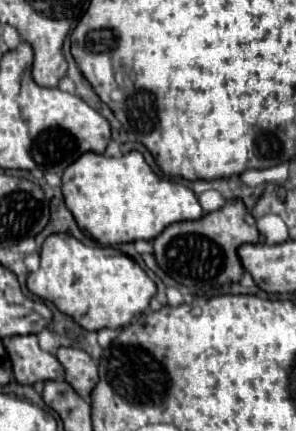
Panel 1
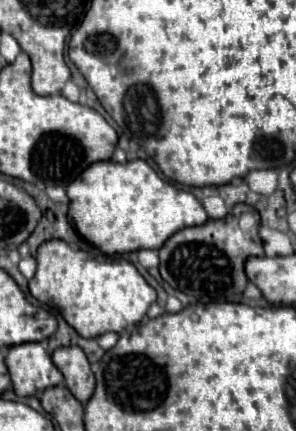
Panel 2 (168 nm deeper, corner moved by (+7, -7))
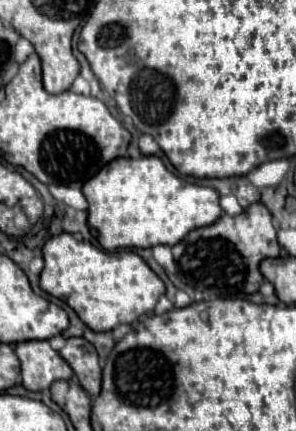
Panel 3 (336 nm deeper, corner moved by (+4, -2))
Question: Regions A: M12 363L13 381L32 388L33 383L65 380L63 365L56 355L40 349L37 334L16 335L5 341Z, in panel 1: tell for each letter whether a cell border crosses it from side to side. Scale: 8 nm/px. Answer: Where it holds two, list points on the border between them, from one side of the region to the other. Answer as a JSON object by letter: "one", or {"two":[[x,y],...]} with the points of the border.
{"A":"one"}

